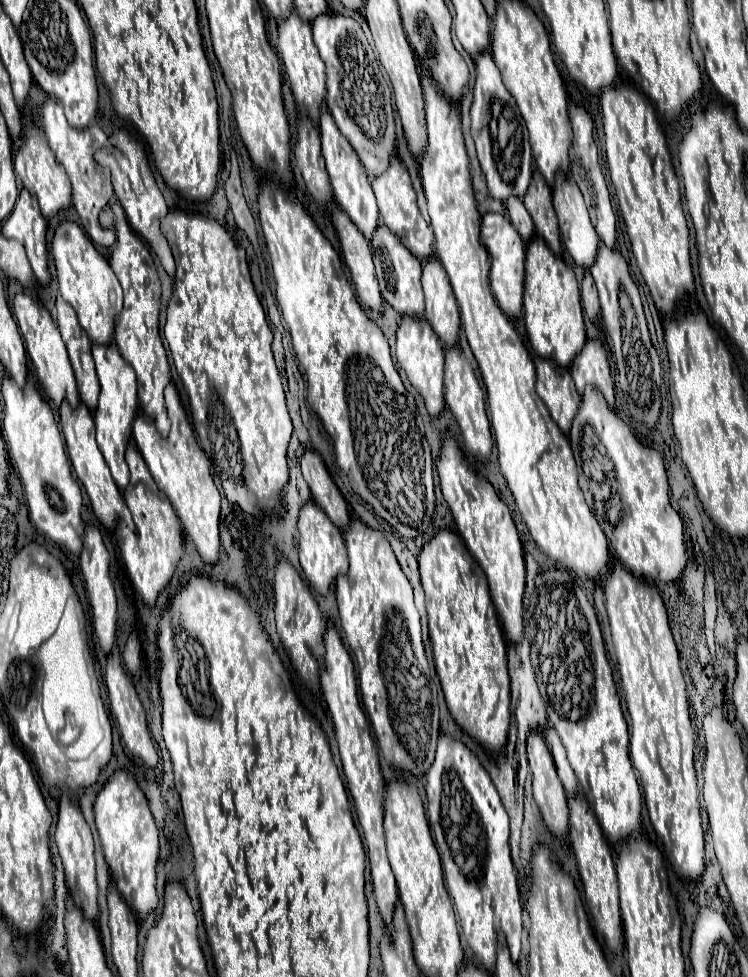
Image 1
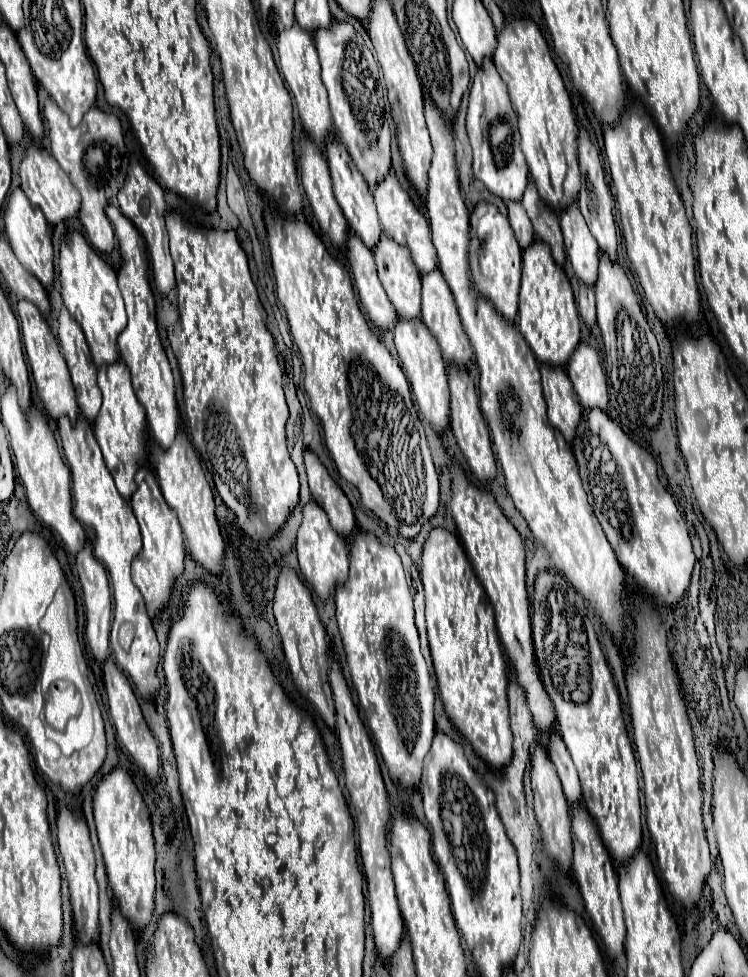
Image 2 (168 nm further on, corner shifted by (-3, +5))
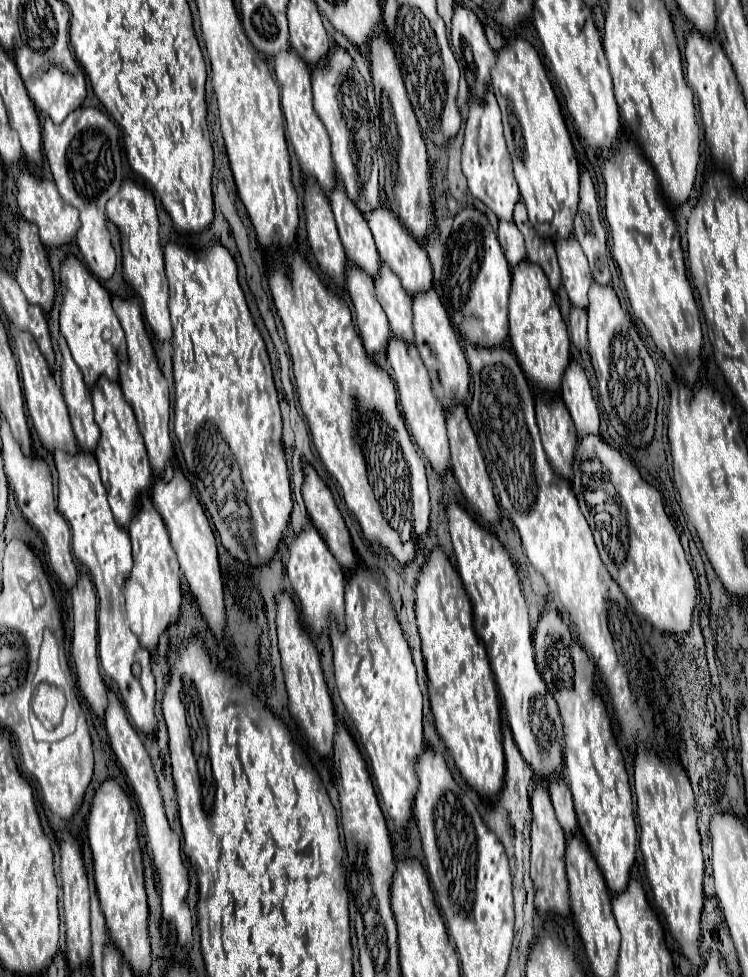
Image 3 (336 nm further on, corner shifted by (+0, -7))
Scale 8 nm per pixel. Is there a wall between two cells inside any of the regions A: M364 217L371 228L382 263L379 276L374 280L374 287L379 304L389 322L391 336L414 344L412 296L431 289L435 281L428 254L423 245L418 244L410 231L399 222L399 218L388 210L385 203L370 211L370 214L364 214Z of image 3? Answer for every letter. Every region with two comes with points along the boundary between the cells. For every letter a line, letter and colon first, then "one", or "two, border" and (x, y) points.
A: two, border (382, 264), (384, 263), (394, 273), (401, 286), (411, 296)

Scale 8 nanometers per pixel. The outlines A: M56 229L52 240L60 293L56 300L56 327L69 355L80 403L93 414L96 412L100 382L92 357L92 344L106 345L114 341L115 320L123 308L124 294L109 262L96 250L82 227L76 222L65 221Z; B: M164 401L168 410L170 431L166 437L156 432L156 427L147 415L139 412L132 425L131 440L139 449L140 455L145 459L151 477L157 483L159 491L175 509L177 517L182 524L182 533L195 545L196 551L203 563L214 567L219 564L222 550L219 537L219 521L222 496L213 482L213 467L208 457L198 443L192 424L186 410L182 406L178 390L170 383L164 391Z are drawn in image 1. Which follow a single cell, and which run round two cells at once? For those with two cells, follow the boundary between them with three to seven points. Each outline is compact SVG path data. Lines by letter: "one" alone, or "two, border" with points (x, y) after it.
A: two, border (59, 295), (71, 306), (75, 319), (92, 343)
B: one

